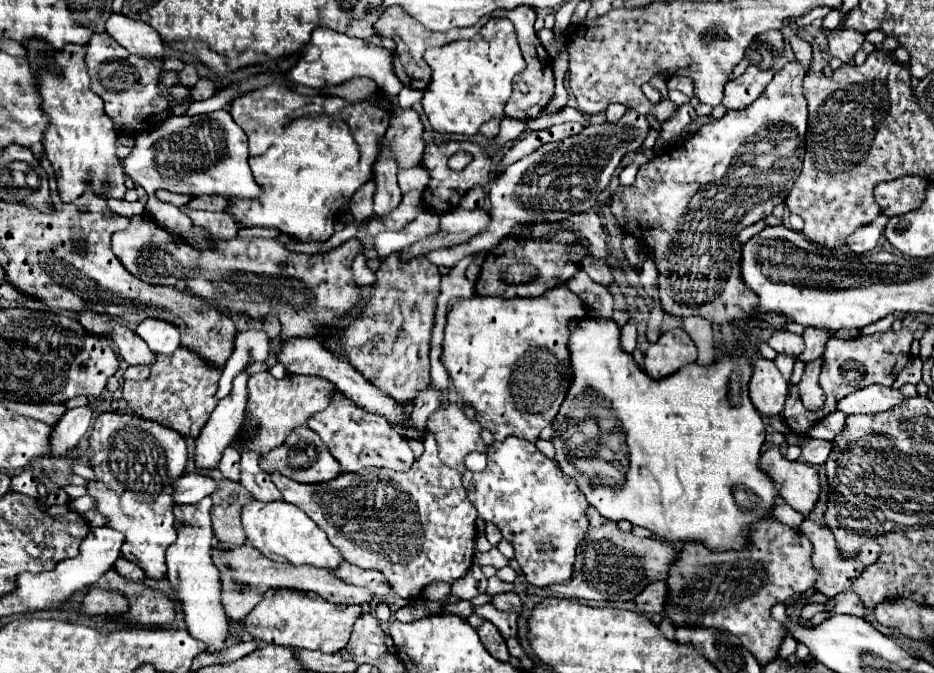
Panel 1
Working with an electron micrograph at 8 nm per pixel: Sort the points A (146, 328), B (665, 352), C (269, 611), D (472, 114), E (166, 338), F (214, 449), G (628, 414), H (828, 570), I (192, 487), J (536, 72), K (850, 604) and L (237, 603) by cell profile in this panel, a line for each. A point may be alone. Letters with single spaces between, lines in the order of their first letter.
A E
B
C
D
F
G
H
I
J
K
L

